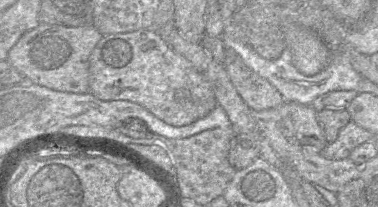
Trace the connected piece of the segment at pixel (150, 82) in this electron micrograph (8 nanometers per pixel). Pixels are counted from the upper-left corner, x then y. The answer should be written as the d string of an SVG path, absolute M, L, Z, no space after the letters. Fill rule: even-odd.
M154 29L103 36L90 56L89 92L102 101L139 104L175 127L194 123L218 105L206 79Z

